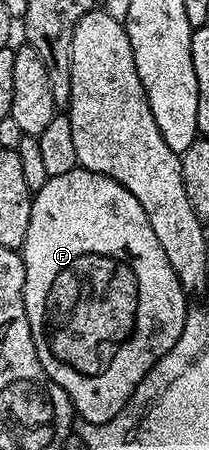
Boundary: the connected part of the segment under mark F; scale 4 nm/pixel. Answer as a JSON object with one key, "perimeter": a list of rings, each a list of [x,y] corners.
{"perimeter":[[[77,167],[74,171],[66,171],[66,175],[49,177],[41,189],[35,190],[32,198],[30,231],[26,231],[26,243],[22,252],[26,267],[24,306],[26,307],[26,319],[30,319],[30,335],[38,351],[38,363],[42,363],[46,375],[50,375],[50,379],[54,379],[54,383],[58,383],[58,387],[66,391],[75,416],[81,422],[101,425],[114,419],[126,407],[126,403],[132,397],[132,392],[152,370],[154,363],[158,363],[158,359],[162,359],[162,355],[166,355],[170,347],[178,343],[178,335],[182,335],[184,320],[188,318],[190,308],[189,298],[166,259],[166,251],[162,251],[162,243],[158,243],[150,227],[150,219],[146,219],[146,211],[142,211],[142,203],[138,203],[138,199],[134,199],[134,195],[130,195],[130,191],[122,187],[122,183],[89,169]]]}

